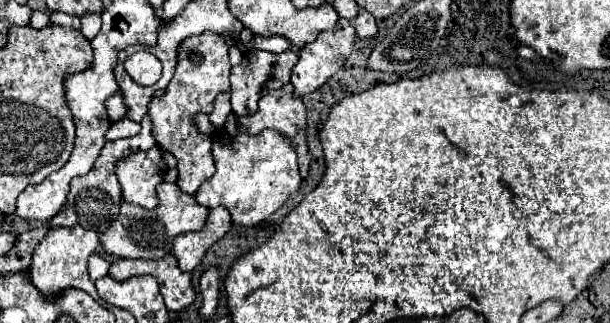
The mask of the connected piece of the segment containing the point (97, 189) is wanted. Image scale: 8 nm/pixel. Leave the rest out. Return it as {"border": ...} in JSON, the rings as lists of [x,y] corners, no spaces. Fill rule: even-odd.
{"border":[[[146,115],[142,119],[142,131],[138,135],[128,137],[128,139],[118,139],[118,141],[106,141],[106,145],[102,147],[100,157],[96,159],[96,163],[90,169],[90,173],[86,173],[84,177],[74,177],[72,179],[68,201],[62,207],[62,211],[58,215],[54,215],[56,219],[52,219],[52,225],[72,227],[76,223],[82,223],[82,219],[94,219],[94,231],[104,233],[110,227],[110,223],[118,217],[118,211],[120,211],[120,183],[116,179],[116,173],[114,173],[116,161],[124,159],[126,155],[132,155],[132,153],[138,153],[138,151],[146,151],[146,149],[150,149],[154,145],[156,145],[156,141],[154,141],[154,135],[152,135],[152,119],[150,119],[150,115]],[[78,209],[82,209],[82,219],[80,219]]]}

